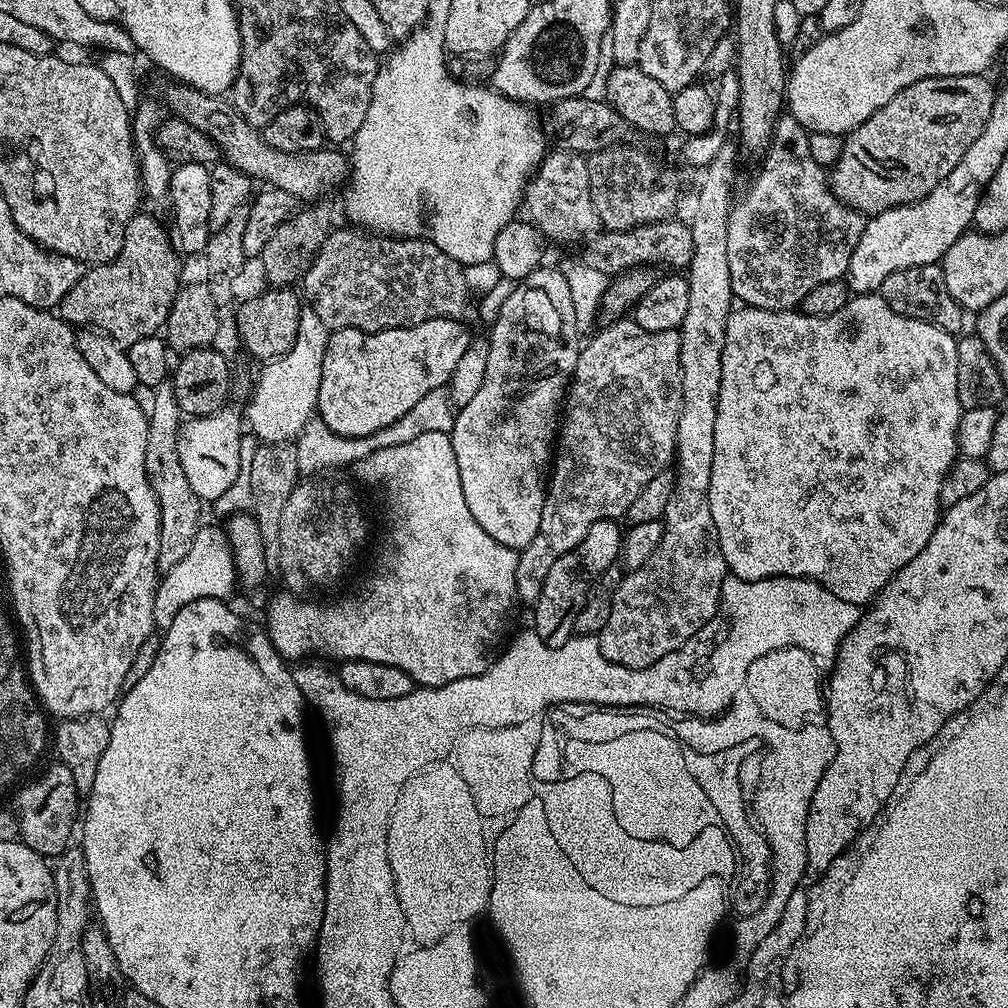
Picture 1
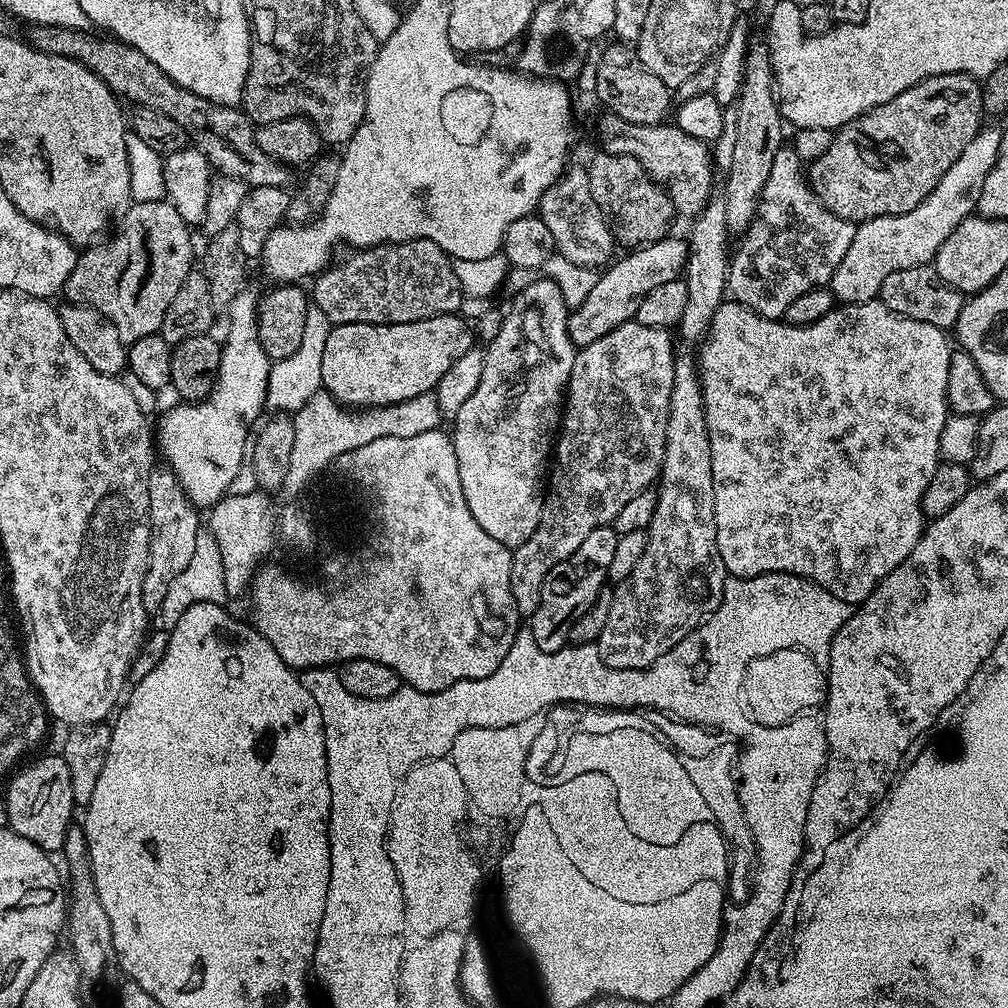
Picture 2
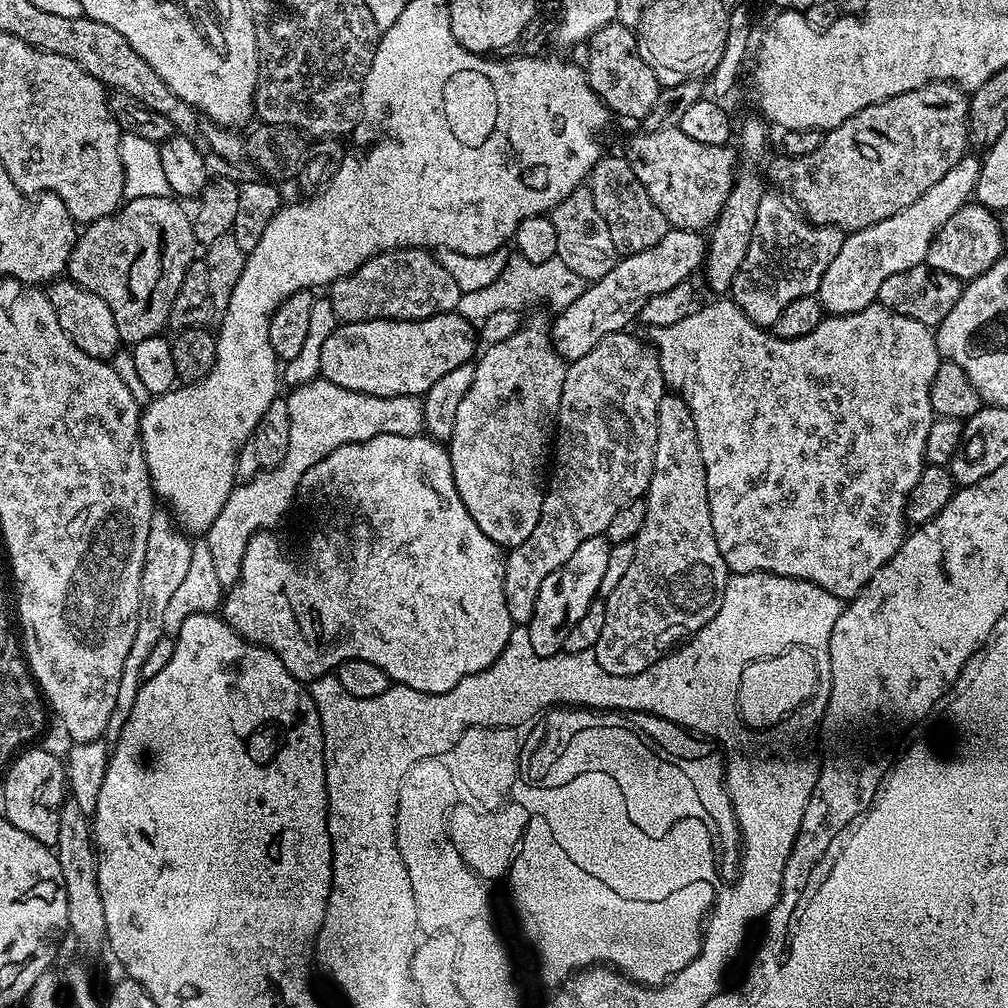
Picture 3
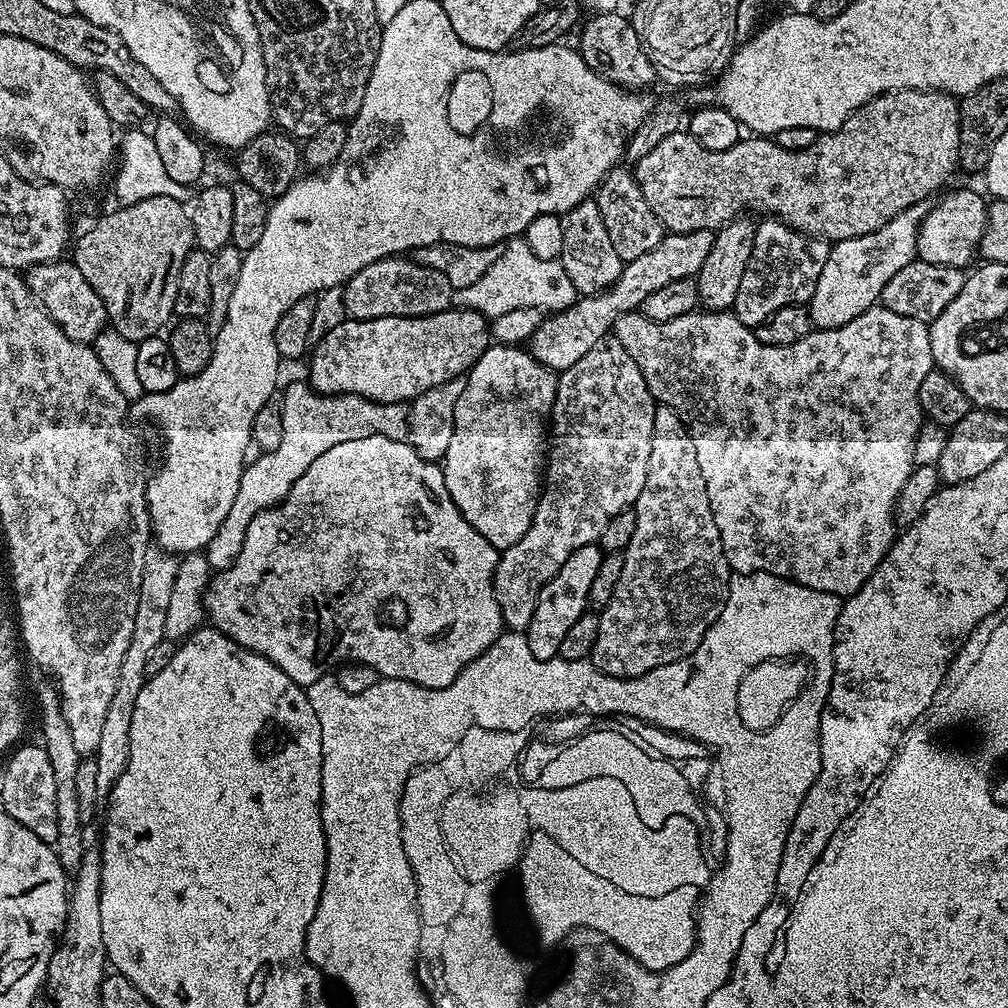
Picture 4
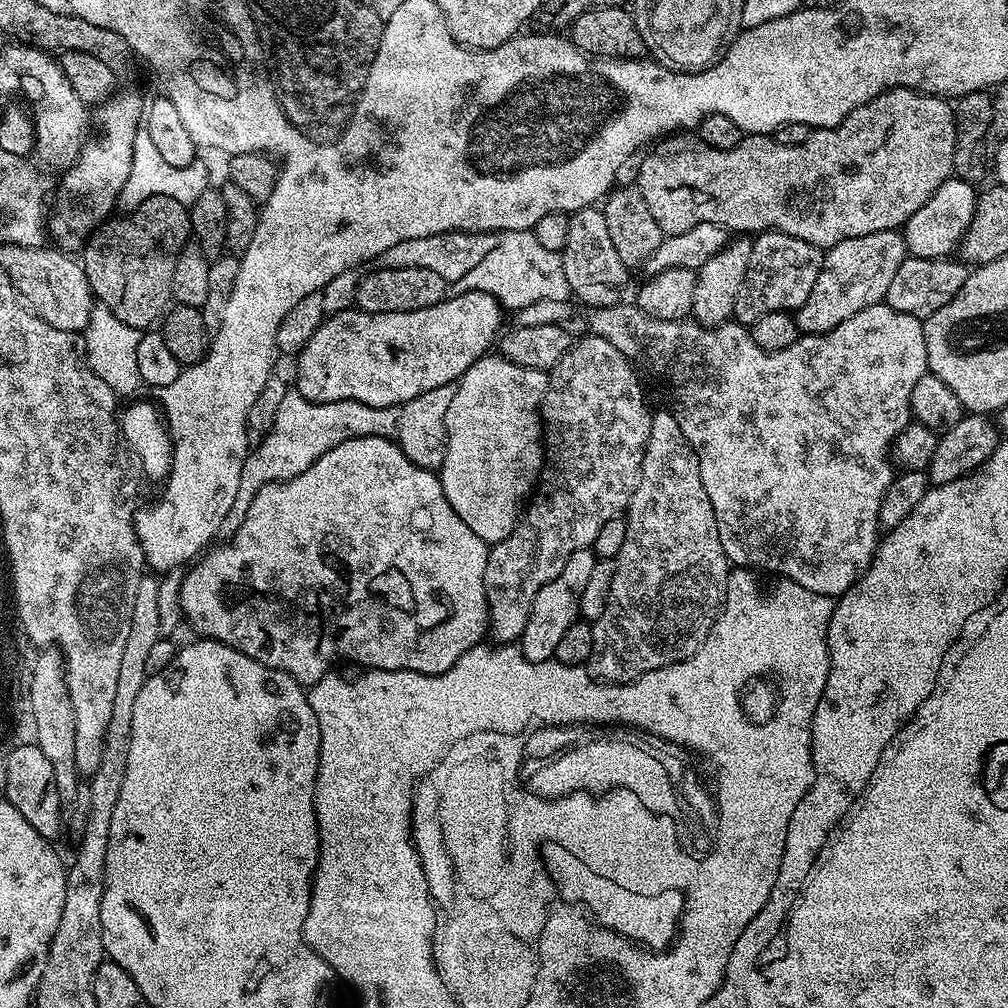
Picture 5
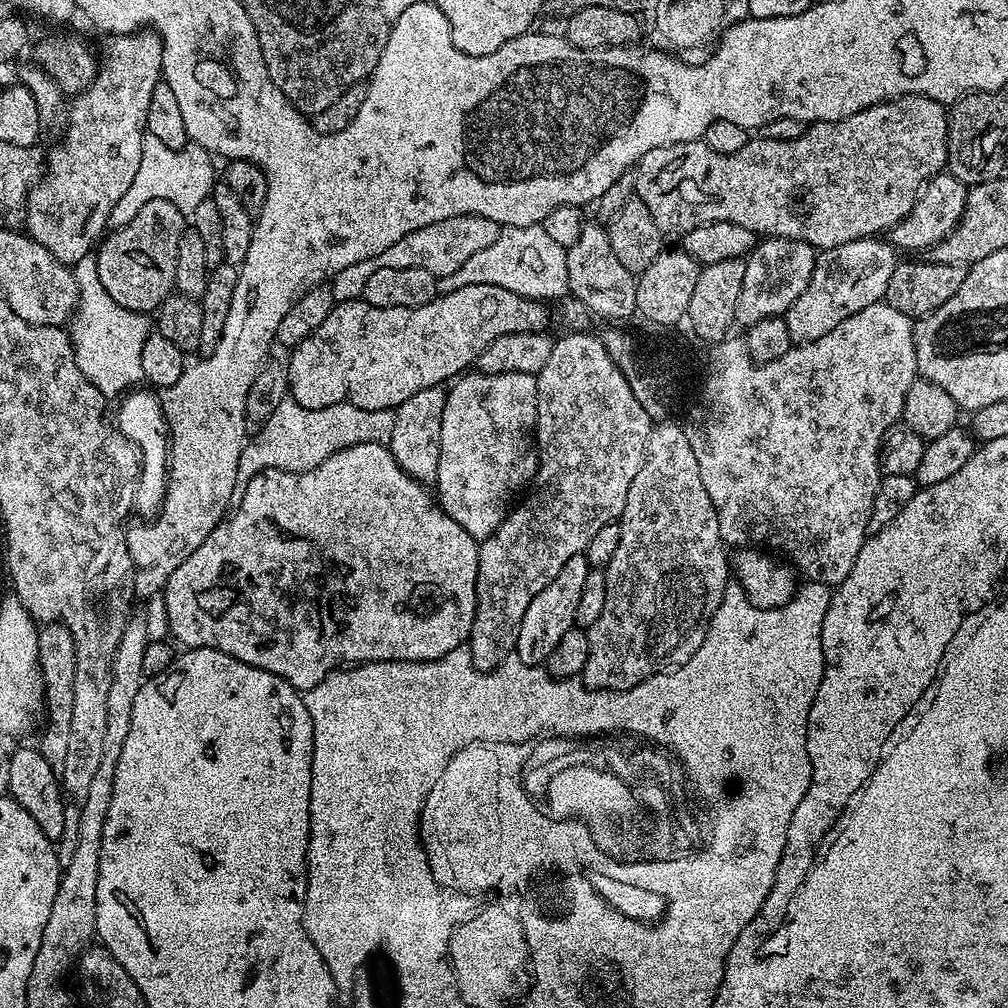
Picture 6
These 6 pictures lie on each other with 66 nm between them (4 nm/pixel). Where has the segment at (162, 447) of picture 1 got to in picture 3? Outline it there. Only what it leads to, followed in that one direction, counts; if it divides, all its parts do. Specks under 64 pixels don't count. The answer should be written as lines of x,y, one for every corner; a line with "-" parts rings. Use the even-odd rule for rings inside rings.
153,511
150,534
146,534
146,558
142,562
142,582
138,586
138,631
134,634
133,644
130,645
130,654
126,654
126,666
122,666
122,682
118,682
118,698
110,714
107,735
112,738
119,736
122,726
126,726
126,718
130,718
134,698
138,698
142,683
140,667
142,662
146,662
150,650
154,650
155,644
165,635
163,623
166,606
189,569
193,541
189,533
176,523
171,511
163,511

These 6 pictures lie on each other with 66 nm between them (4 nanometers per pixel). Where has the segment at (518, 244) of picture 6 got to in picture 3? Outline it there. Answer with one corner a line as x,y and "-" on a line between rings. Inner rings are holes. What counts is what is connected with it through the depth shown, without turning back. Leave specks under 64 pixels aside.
512,254
509,255
502,274
498,274
498,278
494,278
494,282
486,286
486,290
461,292
455,312
462,318
479,322
490,318
490,314
498,310
520,312
527,304
549,304
552,310
562,310
570,306
570,302
574,302
574,298
578,298
585,287
586,281
574,274
574,270
570,270
570,266
566,266
566,262
559,258
546,262
530,262
518,254
-
520,262
524,266
516,266

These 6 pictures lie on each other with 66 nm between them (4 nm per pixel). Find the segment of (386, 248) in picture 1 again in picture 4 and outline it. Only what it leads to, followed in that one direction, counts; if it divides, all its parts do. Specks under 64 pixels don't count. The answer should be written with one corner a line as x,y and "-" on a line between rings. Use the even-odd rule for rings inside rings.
404,254
388,256
366,266
366,270
358,270
343,289
344,310
353,320
429,316
453,307
451,282
439,270
430,270
430,266
422,266

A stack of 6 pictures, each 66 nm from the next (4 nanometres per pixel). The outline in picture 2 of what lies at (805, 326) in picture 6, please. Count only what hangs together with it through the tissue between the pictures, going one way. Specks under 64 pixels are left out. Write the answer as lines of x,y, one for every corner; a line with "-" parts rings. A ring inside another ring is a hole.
981,127
979,134
970,142
970,146
962,150
958,162
954,162
954,166
946,170
942,182
938,182
938,186
934,186
934,190
930,190
928,197
918,206
914,206
914,210
906,214
883,216
856,224
854,242
850,242
850,250
846,250
842,262
838,262
838,270
834,270
830,285
841,305
861,304
867,300
877,299
882,290
882,282
886,282
886,278
894,270
906,270
910,266
935,261
936,251
940,249
942,242
946,242
946,238
950,238
950,234
954,234
954,226
958,226
958,222
962,222
976,212
976,203
982,194
982,186
986,186
986,174
994,170
994,162
998,158
998,150
1002,146
1004,135
1001,129

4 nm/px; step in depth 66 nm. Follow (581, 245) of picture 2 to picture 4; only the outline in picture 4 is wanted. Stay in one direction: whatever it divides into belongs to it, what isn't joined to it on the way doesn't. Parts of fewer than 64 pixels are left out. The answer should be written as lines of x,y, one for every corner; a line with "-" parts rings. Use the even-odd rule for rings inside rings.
589,198
563,213
564,233
562,234
562,254
559,261
566,278
574,282
580,296
593,296
596,292
607,292
608,287
620,277
625,261
618,258
602,223
602,210
598,210
595,199

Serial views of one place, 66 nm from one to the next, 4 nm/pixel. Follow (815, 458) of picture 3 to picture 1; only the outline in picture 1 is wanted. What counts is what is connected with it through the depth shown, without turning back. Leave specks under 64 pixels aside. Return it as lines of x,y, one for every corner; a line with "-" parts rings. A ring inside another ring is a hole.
856,294
856,295
853,295
853,296
852,296
852,297
851,297
851,298
850,298
850,299
848,299
848,301
847,301
847,302
846,302
846,306
842,306
842,310
837,310
837,312
835,312
835,313
834,313
834,314
830,314
830,315
829,315
829,316
827,316
827,317
826,317
826,318
814,318
814,317
813,317
813,316
808,316
808,315
807,315
807,314
806,314
806,313
804,313
804,312
801,312
801,311
799,311
799,310
789,310
789,311
787,311
787,312
775,312
775,311
774,311
774,310
762,310
762,309
761,309
761,308
750,308
750,307
747,307
747,306
736,306
736,307
733,307
733,310
732,310
732,313
730,313
730,315
729,315
729,316
728,316
728,321
727,321
727,322
726,322
726,342
725,342
725,343
724,343
724,349
723,349
723,350
722,350
722,382
721,382
721,383
720,383
720,389
719,389
719,390
718,390
718,398
717,398
717,399
716,399
716,417
715,417
715,418
714,418
714,466
710,466
710,482
709,482
709,483
708,483
708,505
709,505
709,506
710,506
710,518
714,518
714,526
715,526
715,527
716,527
716,533
717,533
717,534
718,534
718,546
719,546
719,547
720,547
720,549
721,549
721,550
722,550
722,558
723,558
723,559
724,559
724,560
725,560
725,562
726,562
726,563
727,563
727,564
728,564
728,571
729,571
729,573
731,573
731,575
734,575
734,576
736,576
736,577
737,577
737,578
739,578
739,579
740,579
740,580
765,580
765,579
766,579
766,578
770,578
770,577
771,577
771,576
802,576
802,577
804,577
804,579
805,579
805,580
816,580
816,581
817,581
817,582
818,582
818,583
819,583
819,584
823,584
823,585
824,585
824,588
825,588
825,589
826,589
826,590
830,590
830,594
838,594
838,598
842,598
842,602
850,602
850,603
851,603
851,604
855,604
855,605
857,605
857,606
867,606
867,605
869,605
869,604
871,604
871,603
872,603
872,601
873,601
873,600
875,600
875,598
876,598
876,595
878,595
878,593
879,593
879,592
880,592
880,591
882,591
882,589
883,589
883,588
885,588
885,586
886,586
886,585
888,585
888,583
889,583
889,582
890,582
890,578
894,578
894,574
895,574
895,573
896,573
896,572
897,572
897,571
898,571
898,570
902,570
902,566
906,566
906,562
910,562
910,558
918,558
918,554
919,554
919,553
920,553
920,551
921,551
921,550
922,550
922,546
926,546
926,542
930,542
930,538
931,538
931,537
932,537
932,535
933,535
933,534
934,534
934,530
935,530
935,529
936,529
936,523
938,523
938,521
939,521
939,520
940,520
940,518
941,518
941,515
942,515
942,509
941,509
941,506
940,506
940,491
941,491
941,490
942,490
942,482
943,482
943,481
944,481
944,479
945,479
945,478
946,478
946,474
947,474
947,473
948,473
948,471
949,471
949,470
950,470
950,469
952,469
952,465
953,465
953,464
955,464
955,463
956,463
956,461
957,461
957,459
958,459
958,453
957,453
957,451
956,451
956,435
957,435
957,434
958,434
958,426
959,426
959,425
960,425
960,414
961,414
961,411
962,411
962,409
961,409
961,406
960,406
960,399
959,399
959,398
958,398
958,350
957,350
957,349
956,349
956,341
957,341
957,337
956,337
956,336
955,336
955,335
953,335
953,333
951,333
951,332
947,332
947,331
946,331
946,330
942,330
942,329
941,329
941,328
939,328
939,327
938,327
938,326
934,326
934,325
933,325
933,324
931,324
931,323
930,323
930,322
922,322
922,321
921,321
921,320
915,320
915,319
914,319
914,318
906,318
906,317
905,317
905,316
903,316
903,315
902,315
902,314
898,314
898,313
897,313
897,312
895,312
895,311
894,311
894,310
890,310
890,306
886,306
886,302
885,302
885,301
884,301
884,300
883,300
883,298
882,298
882,297
880,297
880,295
879,295
879,294

